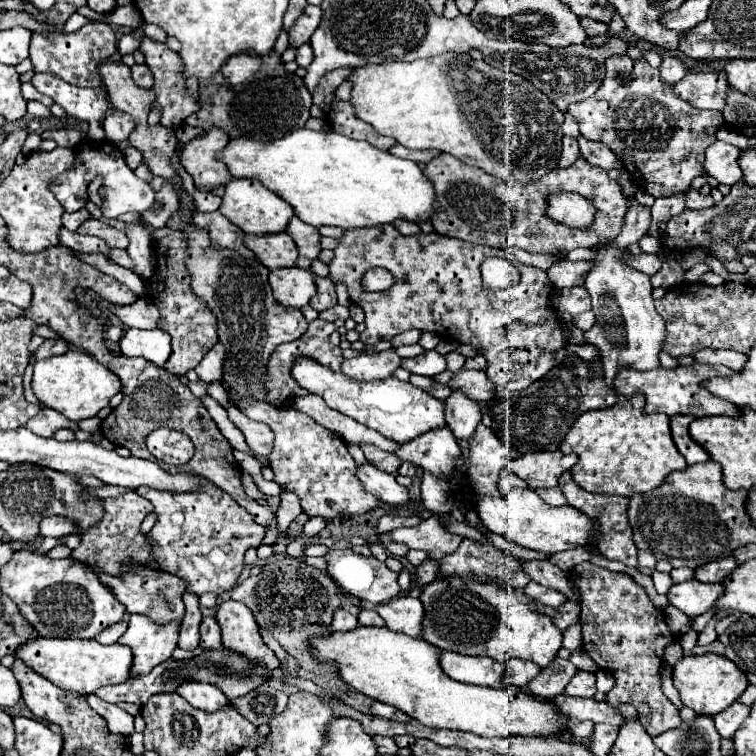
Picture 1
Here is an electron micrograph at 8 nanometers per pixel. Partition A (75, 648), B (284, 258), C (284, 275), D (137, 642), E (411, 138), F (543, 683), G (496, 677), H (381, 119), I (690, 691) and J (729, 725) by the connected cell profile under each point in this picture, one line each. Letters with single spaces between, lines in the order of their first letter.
A
B
C
D
E H
F
G
I
J

